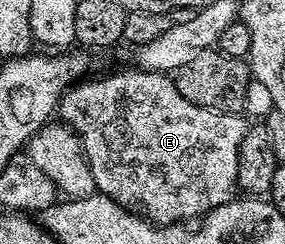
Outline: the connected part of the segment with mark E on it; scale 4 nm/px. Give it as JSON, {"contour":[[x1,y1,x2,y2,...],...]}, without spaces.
{"contour":[[131,66,127,72,114,72,111,76,100,77,99,80,89,80,75,84,63,94,62,101,58,104,57,115,62,116,61,123,78,136,87,164,95,179,95,186,101,195,112,198,124,208,141,210,147,220,161,225,193,221,195,218,205,216,213,208,224,206,230,200,235,199,238,188,240,152,248,131,248,120,245,115,208,110,204,106,196,106,192,102,188,102,188,98,184,98,184,94,180,94,180,90,176,90,173,79,164,72,144,72,137,66]]}

